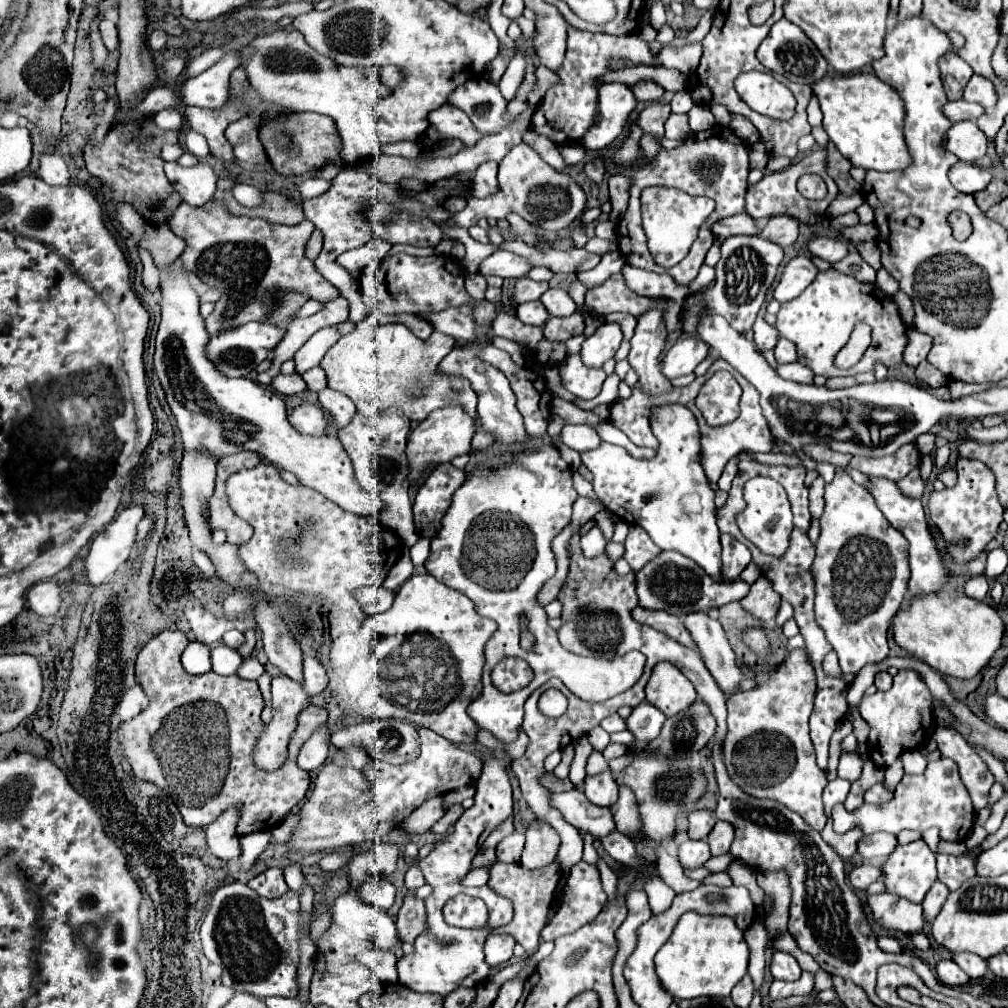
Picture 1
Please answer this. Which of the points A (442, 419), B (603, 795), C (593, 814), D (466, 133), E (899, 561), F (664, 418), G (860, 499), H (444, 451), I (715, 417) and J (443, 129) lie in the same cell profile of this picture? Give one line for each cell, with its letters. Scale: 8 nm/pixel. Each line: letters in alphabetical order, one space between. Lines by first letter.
A H
B
C
D J
E G
F
I

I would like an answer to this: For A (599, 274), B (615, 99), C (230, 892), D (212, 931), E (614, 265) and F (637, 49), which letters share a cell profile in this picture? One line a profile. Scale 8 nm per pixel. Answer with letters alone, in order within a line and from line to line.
A E
B
C D
F

